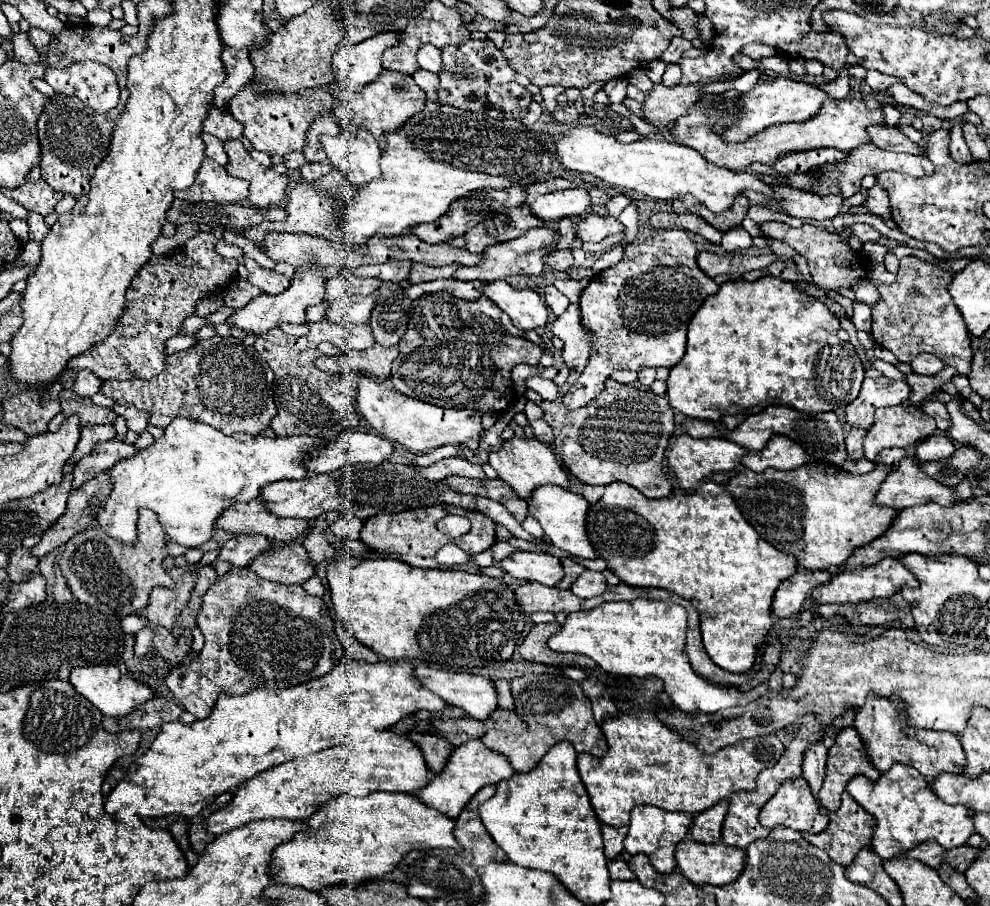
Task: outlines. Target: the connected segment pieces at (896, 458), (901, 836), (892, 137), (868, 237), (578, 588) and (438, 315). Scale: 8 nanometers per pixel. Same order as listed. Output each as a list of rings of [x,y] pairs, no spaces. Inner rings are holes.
[[[884,448],[884,450],[876,456],[874,464],[888,464],[888,466],[896,468],[896,464],[898,464],[904,456],[906,456],[906,452],[904,452],[902,448]]]
[[[894,764],[888,772],[884,772],[876,784],[872,784],[866,776],[856,776],[848,782],[846,792],[874,816],[876,826],[872,832],[872,850],[882,858],[898,858],[902,852],[926,842],[936,840],[944,848],[964,846],[966,840],[974,834],[972,810],[966,806],[948,806],[944,804],[936,792],[932,790],[930,782],[920,776],[910,766]]]
[[[868,128],[870,142],[876,144],[878,148],[892,150],[892,152],[906,152],[906,154],[922,154],[922,146],[912,142],[908,136],[904,136],[898,128]]]
[[[854,224],[852,234],[856,238],[860,238],[862,242],[878,242],[880,240],[880,232],[876,228],[872,228],[870,224]]]
[[[584,570],[578,580],[572,584],[572,592],[578,598],[592,598],[592,596],[600,596],[606,590],[606,578],[602,572],[592,572],[592,570]]]
[[[436,292],[436,294],[416,298],[412,302],[408,330],[398,344],[400,356],[392,364],[392,376],[390,376],[392,386],[410,398],[416,398],[434,406],[460,408],[460,410],[470,408],[482,414],[504,412],[510,406],[508,402],[512,398],[510,370],[522,362],[536,366],[542,356],[542,348],[534,342],[508,334],[500,322],[500,312],[502,310],[486,296],[474,302],[454,298],[448,292]]]

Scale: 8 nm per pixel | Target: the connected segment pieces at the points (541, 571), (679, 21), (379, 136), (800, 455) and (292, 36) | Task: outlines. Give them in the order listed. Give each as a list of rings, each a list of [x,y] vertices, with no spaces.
[[[516,552],[500,562],[502,570],[512,578],[540,582],[544,586],[556,586],[564,578],[562,564],[552,554],[534,554],[534,552]]]
[[[682,6],[678,10],[672,10],[672,22],[682,30],[682,36],[686,40],[696,40],[700,38],[700,30],[698,30],[698,16],[692,8]]]
[[[382,70],[382,74],[374,82],[370,82],[360,94],[350,94],[344,88],[336,88],[336,86],[330,86],[328,92],[336,100],[332,112],[338,118],[340,128],[344,132],[356,132],[358,128],[366,128],[378,140],[378,144],[384,142],[384,136],[388,132],[400,130],[408,118],[424,110],[424,102],[426,102],[424,90],[420,90],[420,86],[412,80],[412,76],[404,76],[400,72],[388,72],[388,70]]]
[[[772,436],[772,440],[766,444],[762,450],[750,450],[744,458],[742,464],[754,472],[764,472],[766,468],[776,468],[776,470],[794,470],[802,464],[806,464],[810,456],[796,444],[794,440],[788,440],[788,436]]]
[[[316,2],[312,10],[290,18],[286,28],[274,32],[268,40],[268,46],[260,50],[250,50],[250,62],[254,68],[254,88],[260,94],[296,94],[306,88],[320,88],[332,80],[332,52],[338,50],[340,30],[332,20],[332,4]]]

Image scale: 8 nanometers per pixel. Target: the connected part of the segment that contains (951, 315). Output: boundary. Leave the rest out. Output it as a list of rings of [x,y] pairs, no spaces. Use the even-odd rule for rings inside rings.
[[[908,256],[900,260],[900,270],[896,278],[898,280],[894,284],[878,288],[882,300],[872,306],[874,340],[882,348],[890,350],[900,362],[910,364],[918,354],[930,352],[938,356],[946,366],[956,368],[958,374],[968,376],[972,348],[968,330],[964,328],[964,320],[960,318],[960,312],[956,310],[948,294],[948,282],[952,280],[952,276],[948,272],[932,272],[932,264]],[[914,288],[918,292],[914,292]]]

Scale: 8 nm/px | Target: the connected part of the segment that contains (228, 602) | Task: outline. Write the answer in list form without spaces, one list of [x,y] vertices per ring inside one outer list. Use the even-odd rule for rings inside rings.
[[[232,566],[224,576],[220,576],[208,592],[202,596],[196,626],[202,630],[206,642],[202,652],[190,664],[180,664],[170,670],[166,684],[176,700],[196,718],[206,718],[218,696],[224,694],[244,694],[252,688],[290,688],[300,682],[324,676],[334,668],[334,622],[330,618],[330,632],[326,628],[326,604],[322,598],[306,594],[302,586],[288,586],[264,580],[256,576],[250,568]]]

